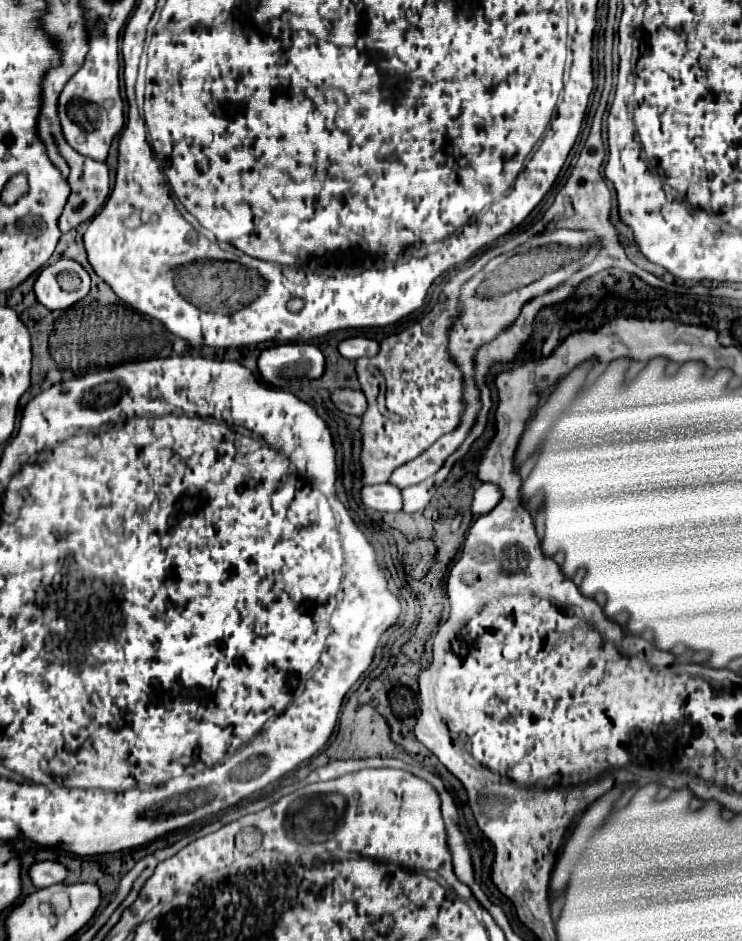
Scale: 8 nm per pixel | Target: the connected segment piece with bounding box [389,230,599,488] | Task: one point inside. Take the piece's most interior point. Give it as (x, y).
(490, 301)

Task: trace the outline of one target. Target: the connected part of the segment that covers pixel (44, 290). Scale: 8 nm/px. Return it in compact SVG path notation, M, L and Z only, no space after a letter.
M61 258L41 270L35 280L35 296L49 310L65 310L89 292L89 282L81 264Z

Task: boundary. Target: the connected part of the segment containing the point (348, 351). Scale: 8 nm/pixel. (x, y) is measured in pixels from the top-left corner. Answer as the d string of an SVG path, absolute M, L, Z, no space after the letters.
M351 336L339 342L339 354L347 360L359 360L363 356L375 356L379 352L379 344L365 336Z

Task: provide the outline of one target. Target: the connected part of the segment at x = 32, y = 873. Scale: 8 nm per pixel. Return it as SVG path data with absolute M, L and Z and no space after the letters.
M35 862L29 868L29 878L35 888L47 888L47 886L59 884L65 880L65 876L67 876L67 870L59 862Z

